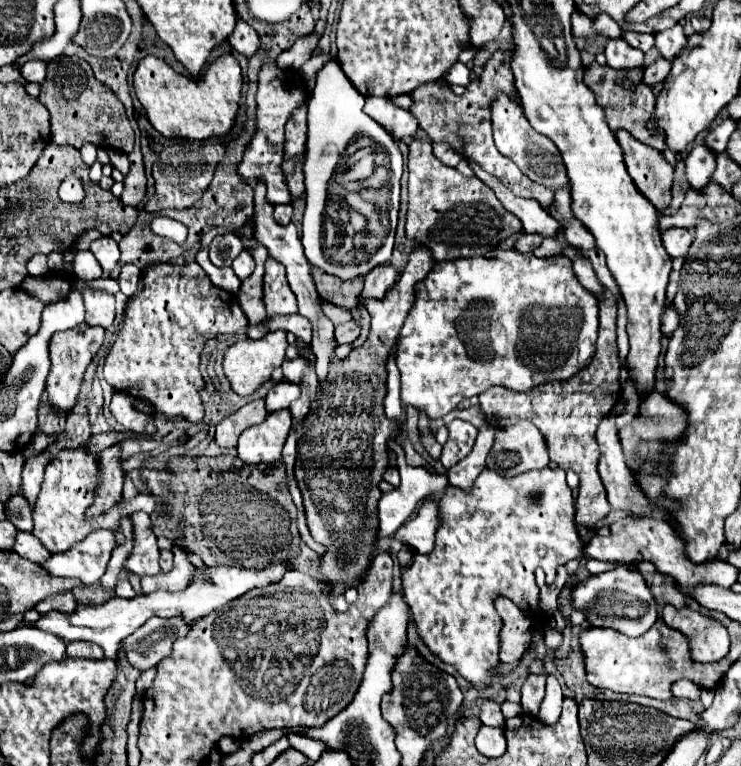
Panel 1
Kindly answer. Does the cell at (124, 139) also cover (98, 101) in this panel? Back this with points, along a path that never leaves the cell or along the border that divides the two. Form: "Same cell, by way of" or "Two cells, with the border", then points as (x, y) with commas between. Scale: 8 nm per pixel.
Same cell, by way of (113, 105)

